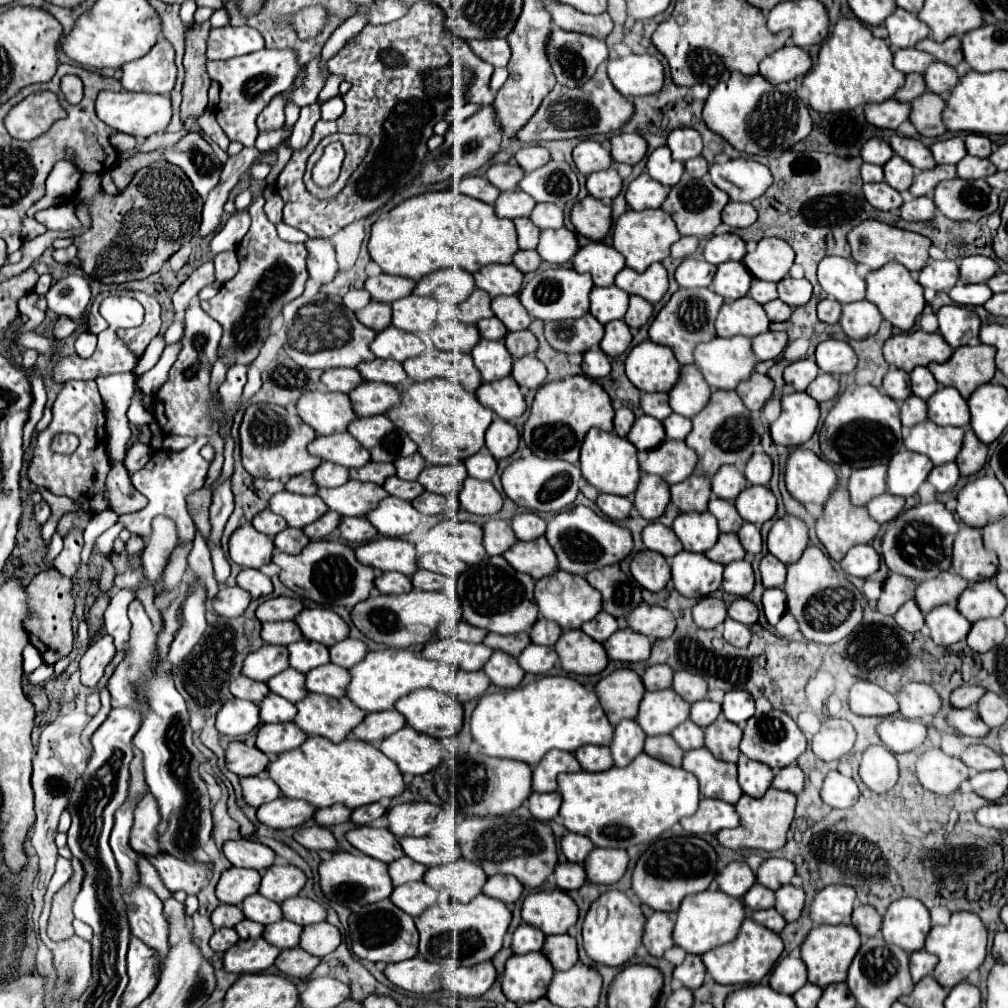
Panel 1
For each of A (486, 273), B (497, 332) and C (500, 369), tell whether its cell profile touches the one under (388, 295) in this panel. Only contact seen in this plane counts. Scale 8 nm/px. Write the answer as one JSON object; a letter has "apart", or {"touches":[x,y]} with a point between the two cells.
{"A":"apart","B":"apart","C":"apart"}

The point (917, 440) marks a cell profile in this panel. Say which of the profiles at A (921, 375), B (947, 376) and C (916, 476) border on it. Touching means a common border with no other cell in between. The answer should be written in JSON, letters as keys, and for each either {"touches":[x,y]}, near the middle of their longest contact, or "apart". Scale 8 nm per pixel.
{"A":"apart","B":"apart","C":{"touches":[920,454]}}

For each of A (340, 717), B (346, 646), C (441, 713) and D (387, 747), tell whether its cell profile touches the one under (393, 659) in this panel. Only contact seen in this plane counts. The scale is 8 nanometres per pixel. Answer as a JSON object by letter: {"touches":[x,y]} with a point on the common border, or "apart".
{"A":{"touches":[354,704]},"B":{"touches":[359,661]},"C":{"touches":[401,697]},"D":"apart"}

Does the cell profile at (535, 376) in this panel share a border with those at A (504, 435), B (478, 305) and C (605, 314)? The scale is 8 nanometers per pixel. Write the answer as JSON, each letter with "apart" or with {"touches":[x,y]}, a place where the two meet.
{"A":"apart","B":"apart","C":"apart"}

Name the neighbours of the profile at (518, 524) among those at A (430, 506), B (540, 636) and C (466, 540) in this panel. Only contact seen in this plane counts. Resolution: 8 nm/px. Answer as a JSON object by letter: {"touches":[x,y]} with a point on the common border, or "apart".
{"A":"apart","B":"apart","C":"apart"}

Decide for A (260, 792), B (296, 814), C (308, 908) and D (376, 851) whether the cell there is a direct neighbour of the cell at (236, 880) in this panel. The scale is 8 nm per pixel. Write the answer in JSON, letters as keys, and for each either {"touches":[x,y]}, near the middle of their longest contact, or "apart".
{"A":"apart","B":"apart","C":"apart","D":"apart"}

